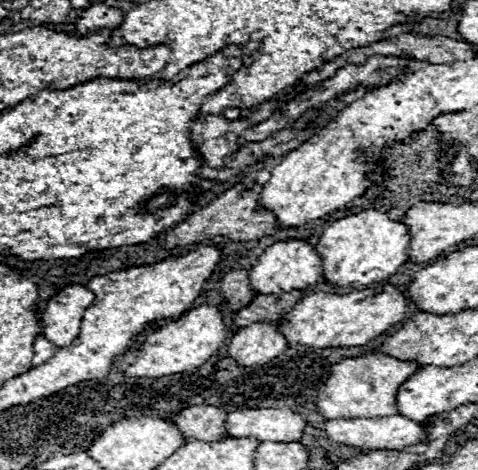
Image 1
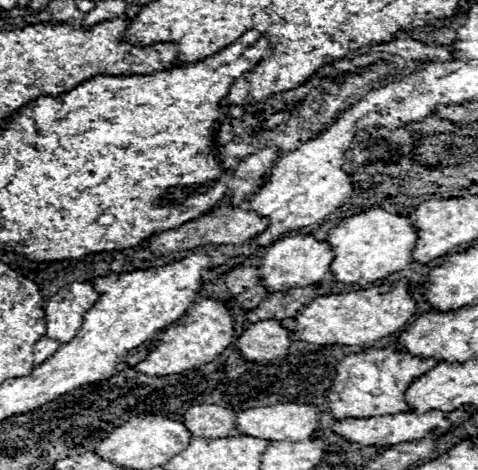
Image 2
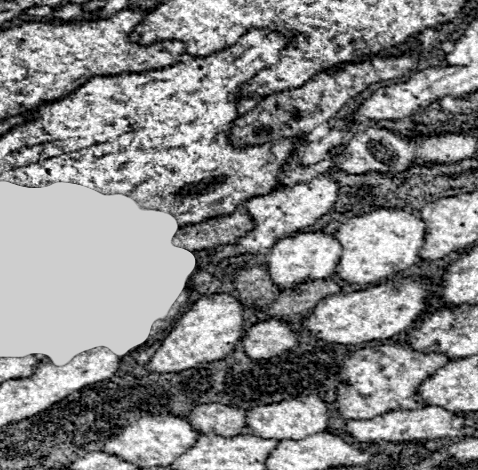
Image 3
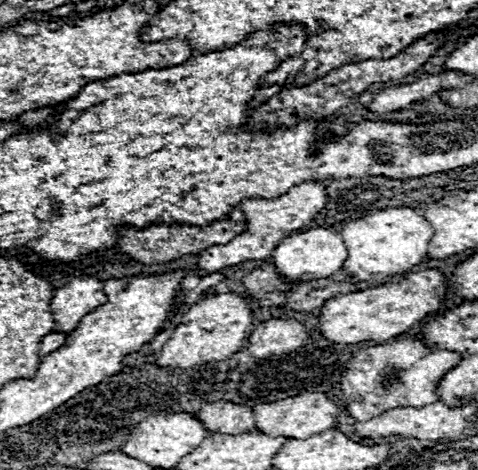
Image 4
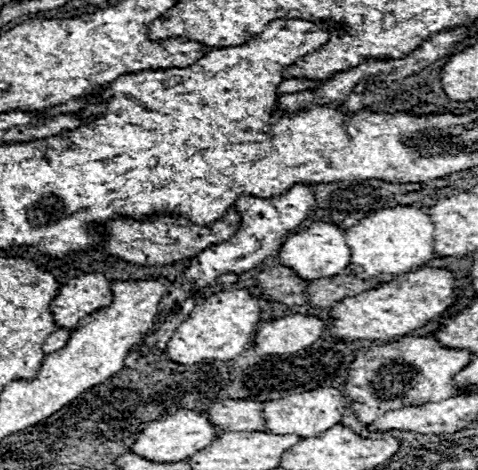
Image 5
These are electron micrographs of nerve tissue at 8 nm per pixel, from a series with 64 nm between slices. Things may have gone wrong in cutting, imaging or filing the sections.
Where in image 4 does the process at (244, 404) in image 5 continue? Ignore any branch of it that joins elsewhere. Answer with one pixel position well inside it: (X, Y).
(226, 418)

